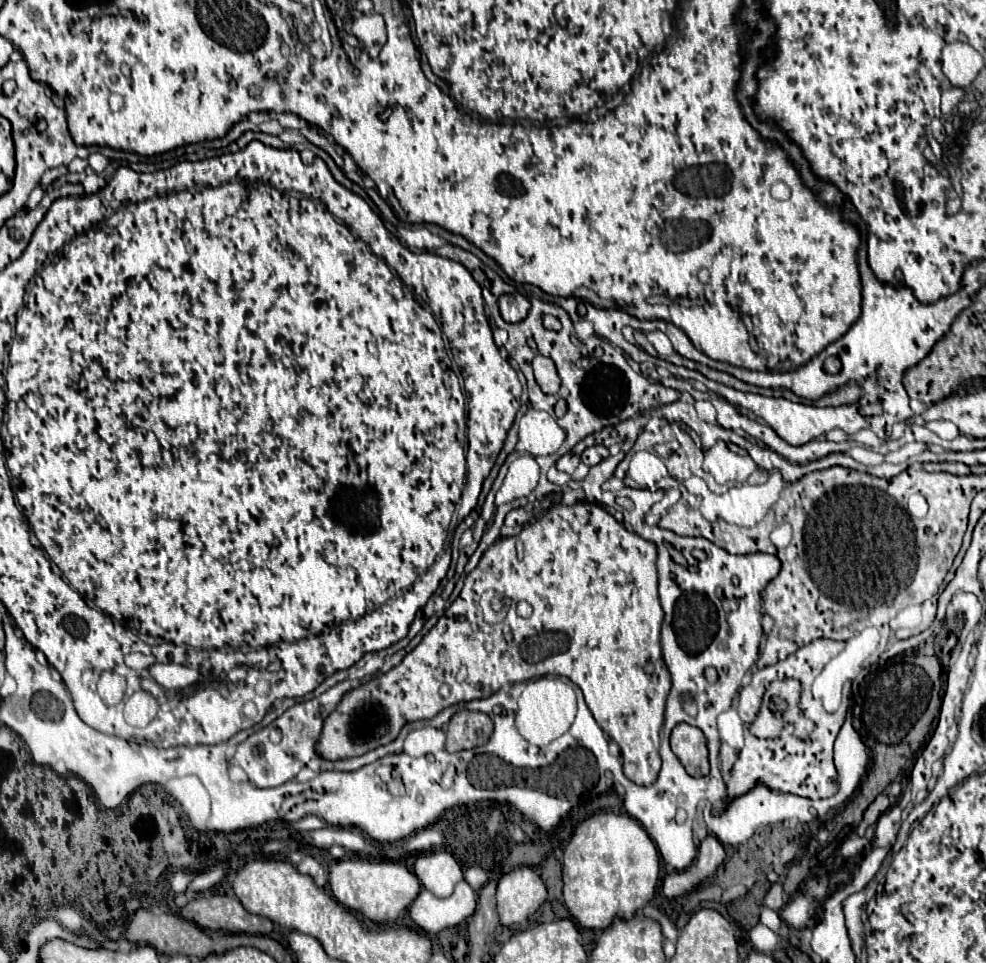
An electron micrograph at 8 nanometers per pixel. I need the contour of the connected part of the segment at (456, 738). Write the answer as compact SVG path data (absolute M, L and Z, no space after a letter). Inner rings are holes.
M458 711L446 731L446 751L456 753L462 749L480 747L490 739L494 723L488 715L476 711Z

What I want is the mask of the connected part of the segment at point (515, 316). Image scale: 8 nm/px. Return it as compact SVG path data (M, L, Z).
M520 293L502 295L498 299L498 307L500 307L500 315L502 315L504 321L508 321L508 323L520 323L528 315L530 301L524 295L520 295Z

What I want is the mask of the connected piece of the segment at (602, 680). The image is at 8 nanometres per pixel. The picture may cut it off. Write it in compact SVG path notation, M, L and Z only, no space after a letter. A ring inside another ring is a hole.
M552 503L544 517L522 527L518 535L500 537L484 551L476 569L468 573L458 599L400 665L360 683L340 699L328 719L324 719L324 733L320 733L316 753L334 761L358 757L384 743L392 743L406 723L432 719L450 705L490 697L506 683L512 685L544 675L562 675L582 689L596 723L620 745L624 775L636 785L652 785L660 771L658 735L664 723L664 703L670 691L670 673L662 659L660 645L662 619L664 611L660 609L658 599L656 545L626 531L622 523L594 503ZM516 541L528 541L528 551L522 561L516 555ZM488 589L496 589L512 599L506 619L496 625L482 619L482 609L478 605L480 595ZM518 601L528 601L532 605L532 615L528 619L516 615ZM380 709L386 713L382 725Z

